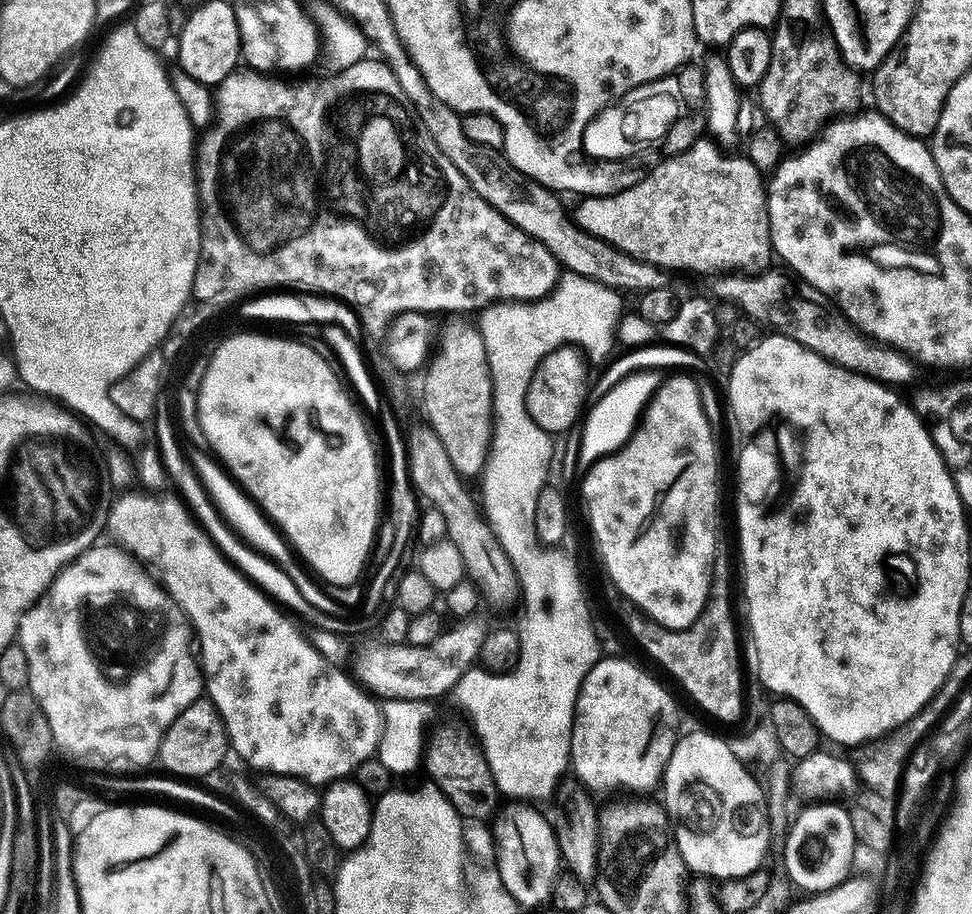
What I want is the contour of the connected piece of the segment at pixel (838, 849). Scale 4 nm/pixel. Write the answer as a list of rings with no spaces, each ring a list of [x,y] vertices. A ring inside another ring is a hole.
[[[832,800],[811,803],[810,805],[807,805],[805,807],[807,809],[802,811],[799,814],[799,816],[797,813],[797,816],[791,821],[790,829],[788,829],[787,840],[785,842],[784,853],[782,855],[782,861],[784,862],[788,870],[788,874],[791,878],[793,887],[796,887],[799,891],[800,889],[806,890],[805,893],[808,893],[811,895],[816,895],[822,892],[828,892],[830,889],[833,889],[834,886],[838,886],[844,880],[849,879],[849,876],[851,875],[851,872],[853,871],[853,869],[851,870],[851,868],[854,862],[854,854],[856,850],[858,851],[858,843],[855,838],[854,829],[852,827],[852,822],[850,820],[849,809],[845,805],[842,807],[838,804],[841,804],[841,803],[838,803]]]

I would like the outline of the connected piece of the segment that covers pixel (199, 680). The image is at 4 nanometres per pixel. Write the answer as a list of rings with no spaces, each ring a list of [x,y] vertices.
[[[97,543],[90,546],[74,562],[70,562],[52,581],[51,588],[43,596],[37,598],[35,604],[30,605],[20,619],[18,643],[22,650],[26,650],[26,662],[30,662],[30,682],[27,691],[31,692],[46,721],[53,731],[55,747],[63,745],[74,750],[78,758],[84,756],[101,756],[104,760],[125,760],[128,764],[148,764],[160,755],[160,743],[166,730],[196,700],[201,699],[204,688],[202,665],[194,651],[194,629],[187,616],[172,599],[169,589],[160,584],[147,572],[145,565],[128,549],[121,548],[115,543]]]

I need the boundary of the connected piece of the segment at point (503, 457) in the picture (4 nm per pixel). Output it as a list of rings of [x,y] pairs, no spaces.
[[[565,271],[560,279],[557,280],[556,287],[540,300],[497,302],[489,304],[487,308],[479,313],[480,320],[478,319],[478,327],[482,334],[482,338],[484,339],[486,358],[488,359],[490,370],[492,371],[492,443],[488,449],[488,461],[484,463],[482,479],[479,481],[479,483],[481,482],[480,488],[484,491],[482,515],[492,527],[498,542],[502,546],[502,550],[509,556],[509,560],[516,571],[516,576],[519,580],[519,589],[524,595],[522,600],[522,605],[524,604],[524,625],[519,625],[518,628],[520,633],[520,661],[516,663],[515,670],[497,674],[495,672],[489,672],[483,667],[473,666],[469,668],[467,672],[464,672],[462,678],[456,683],[454,696],[457,696],[457,698],[460,699],[461,704],[464,706],[465,710],[468,711],[469,718],[476,723],[474,735],[480,747],[484,749],[484,755],[489,758],[494,758],[494,775],[496,777],[497,788],[506,790],[506,792],[508,788],[509,794],[512,795],[509,797],[515,798],[520,802],[540,802],[536,800],[544,800],[547,796],[549,799],[549,797],[555,793],[556,789],[560,787],[560,781],[565,779],[566,773],[570,768],[570,738],[572,737],[572,719],[576,713],[578,690],[582,686],[586,674],[590,674],[590,670],[602,656],[600,644],[596,641],[596,628],[592,625],[591,614],[588,613],[588,600],[584,597],[583,586],[580,585],[580,572],[576,569],[576,564],[572,561],[571,554],[563,552],[563,547],[544,544],[540,541],[540,538],[536,533],[536,527],[534,526],[534,506],[536,505],[538,494],[549,483],[548,467],[552,464],[553,437],[549,435],[549,433],[541,430],[541,428],[534,422],[534,418],[530,418],[530,414],[526,410],[526,402],[524,399],[526,398],[526,390],[530,386],[530,378],[534,378],[534,370],[538,370],[542,358],[546,358],[546,354],[550,354],[555,348],[582,346],[585,357],[587,357],[593,365],[600,363],[600,365],[603,365],[605,361],[613,355],[612,347],[617,347],[618,344],[616,327],[622,322],[623,316],[620,315],[624,312],[624,300],[625,297],[621,295],[621,293],[617,292],[614,288],[607,288],[602,282],[591,280],[582,274],[574,274],[573,272]]]

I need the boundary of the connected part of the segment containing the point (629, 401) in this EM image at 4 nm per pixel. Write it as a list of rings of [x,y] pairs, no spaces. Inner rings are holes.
[[[644,369],[633,372],[620,380],[597,404],[589,407],[581,427],[582,430],[584,424],[578,452],[579,471],[588,471],[597,460],[616,452],[625,444],[632,436],[645,405],[656,392],[663,377],[664,374],[661,369]]]

